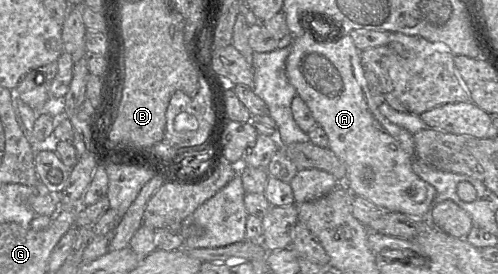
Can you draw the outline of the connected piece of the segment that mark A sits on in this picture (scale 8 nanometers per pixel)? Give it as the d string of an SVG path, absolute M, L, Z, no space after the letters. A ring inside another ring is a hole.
M307 18L303 22L302 19L301 27L303 34L295 37L290 45L286 74L297 95L309 107L317 125L326 132L328 148L344 164L345 186L353 195L367 199L383 211L402 213L414 219L426 219L433 207L436 190L417 176L412 169L415 160L413 134L390 122L380 113L379 107L374 102L361 63L361 51L357 49L349 34L336 36L334 28L327 20Z

